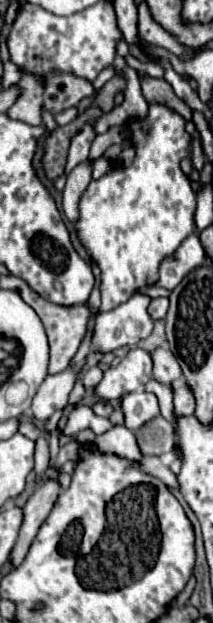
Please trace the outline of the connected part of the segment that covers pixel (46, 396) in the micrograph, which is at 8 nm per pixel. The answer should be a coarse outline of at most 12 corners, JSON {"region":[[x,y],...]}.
{"region":[[75,366],[45,378],[31,406],[47,420],[67,406],[77,378]]}

